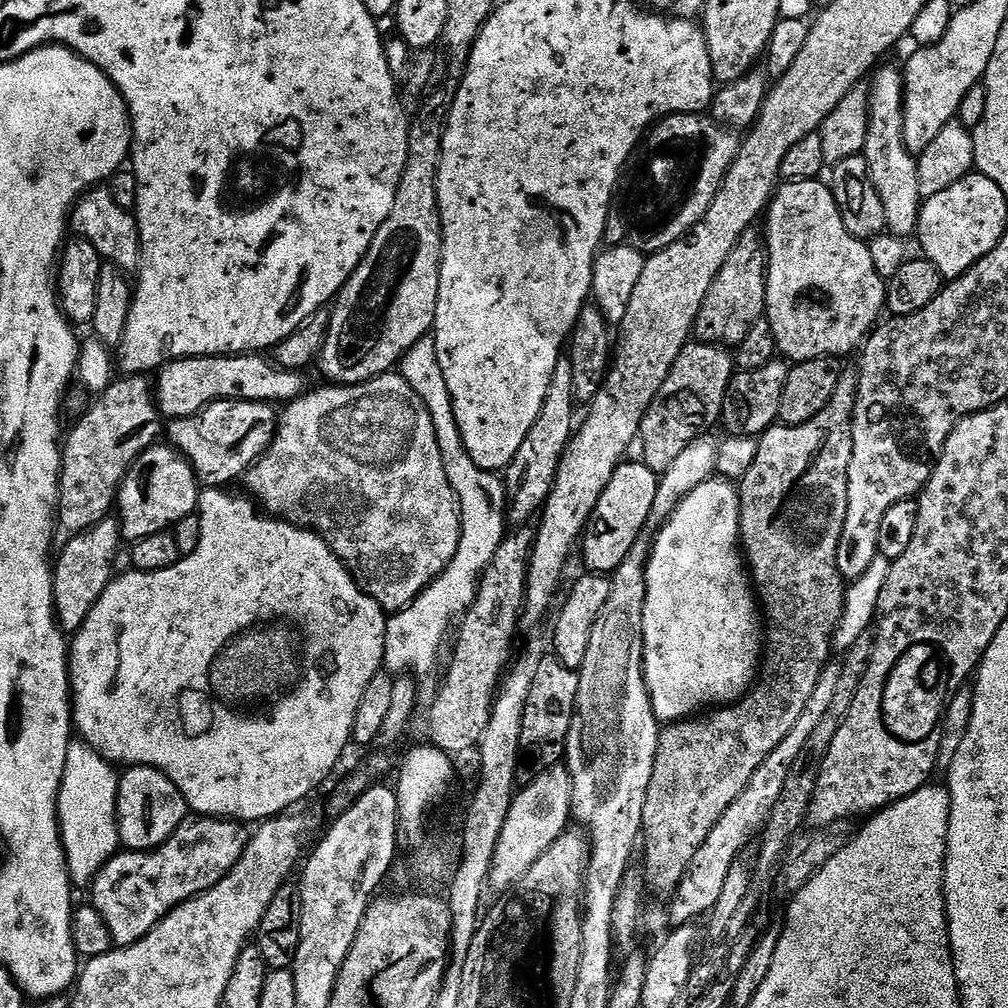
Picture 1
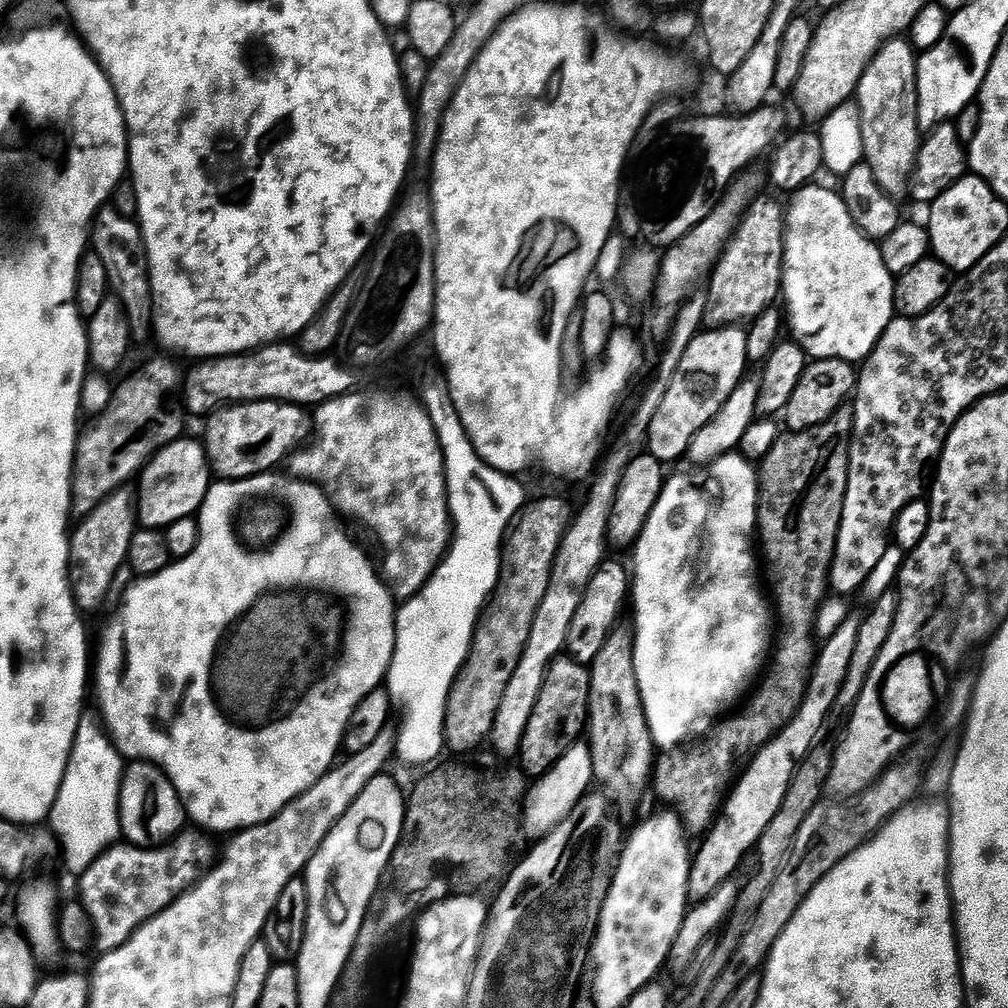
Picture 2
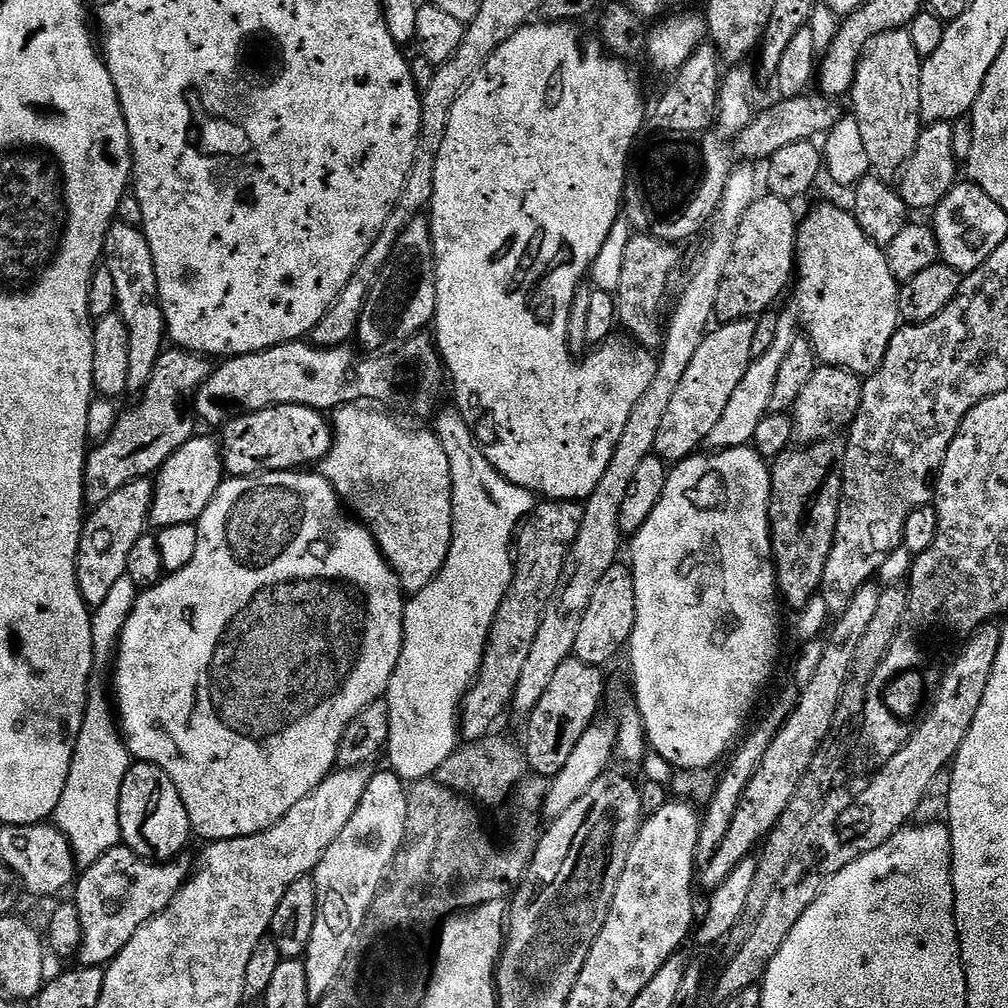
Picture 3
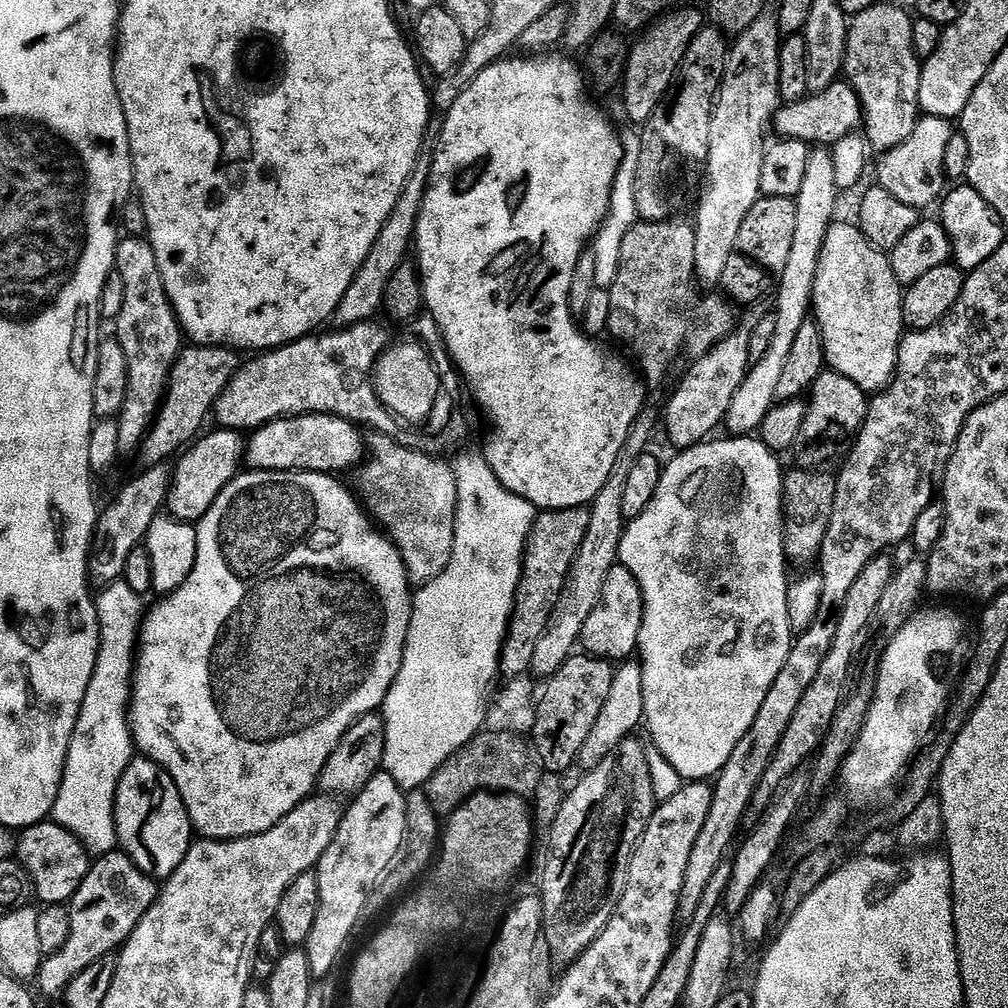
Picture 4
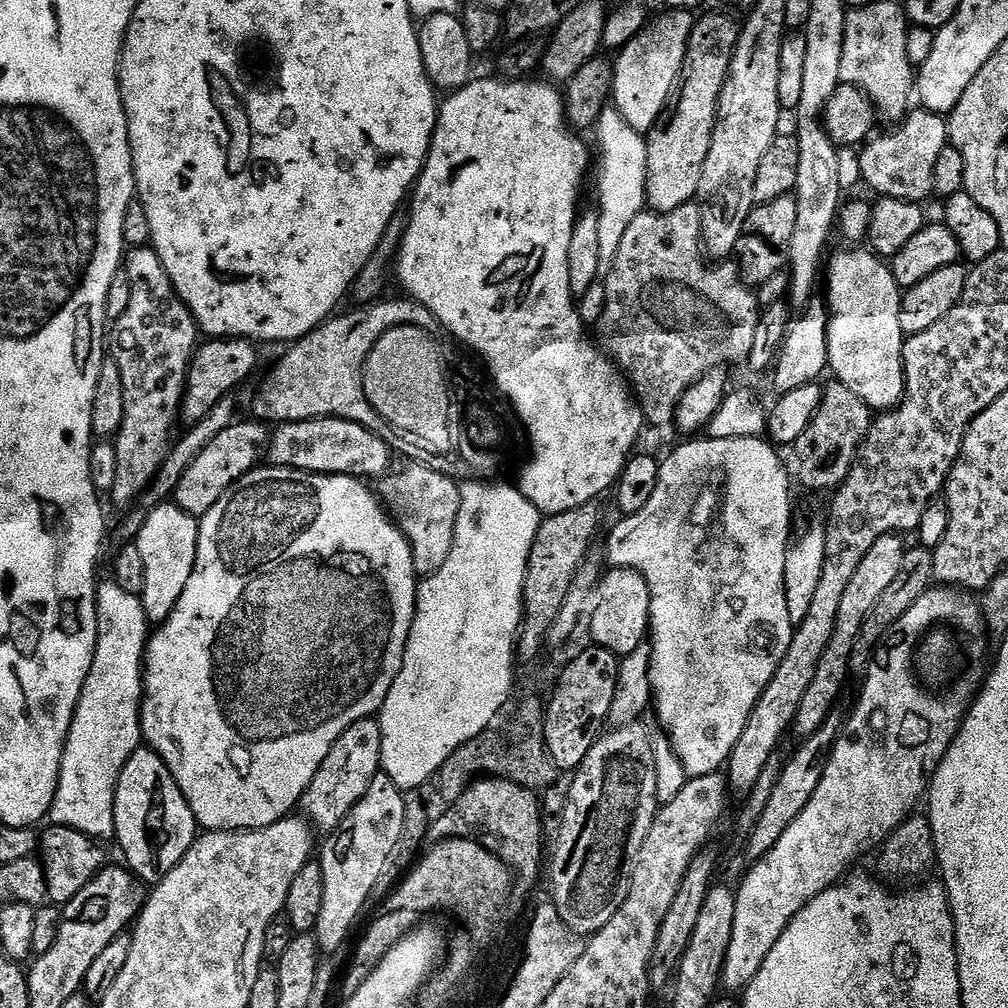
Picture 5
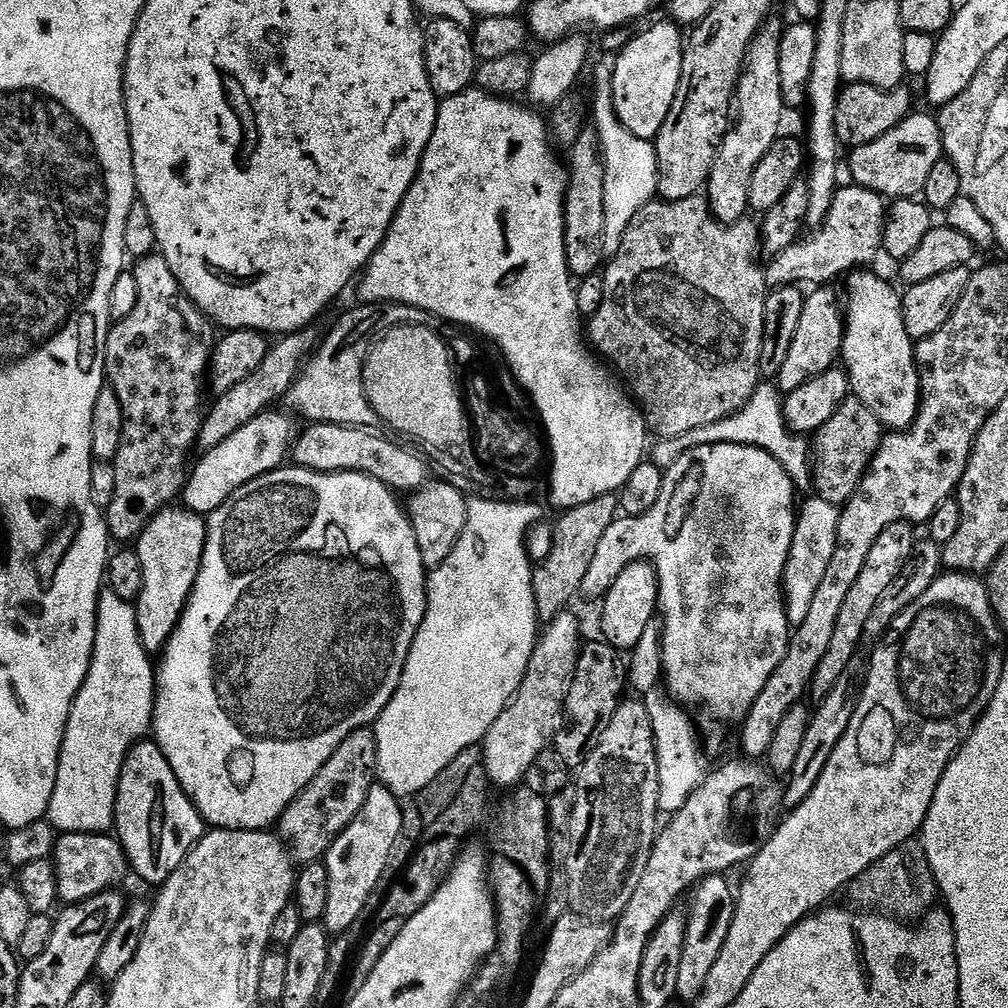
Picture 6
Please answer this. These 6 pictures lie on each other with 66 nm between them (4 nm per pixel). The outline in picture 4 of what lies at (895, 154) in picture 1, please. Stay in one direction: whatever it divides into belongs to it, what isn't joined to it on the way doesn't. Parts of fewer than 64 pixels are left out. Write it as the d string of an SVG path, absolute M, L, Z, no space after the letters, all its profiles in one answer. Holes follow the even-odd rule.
M878 2L870 10L851 17L848 25L848 49L844 55L843 75L851 84L864 110L862 135L871 151L883 154L894 150L910 134L921 118L921 57L914 50L913 17L896 4Z

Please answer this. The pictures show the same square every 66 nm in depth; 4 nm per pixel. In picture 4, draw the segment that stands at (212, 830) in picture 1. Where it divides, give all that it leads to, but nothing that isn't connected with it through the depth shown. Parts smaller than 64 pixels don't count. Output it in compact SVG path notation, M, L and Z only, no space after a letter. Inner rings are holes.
M122 850L99 857L67 905L70 934L66 942L41 963L38 973L41 990L48 996L59 997L86 966L113 955L130 938L150 906L154 906L157 895L157 881L138 870L135 862Z

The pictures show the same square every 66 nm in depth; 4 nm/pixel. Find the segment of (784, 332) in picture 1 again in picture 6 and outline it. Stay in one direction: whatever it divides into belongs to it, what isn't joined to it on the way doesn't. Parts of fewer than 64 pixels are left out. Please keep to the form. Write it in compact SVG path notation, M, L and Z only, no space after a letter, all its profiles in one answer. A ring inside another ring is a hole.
M856 270L847 277L846 319L844 321L844 346L842 349L842 368L847 373L850 392L879 418L888 430L903 430L916 421L920 410L920 371L916 368L914 341L906 334L902 318L901 293L891 288L888 280L878 278L871 270Z

